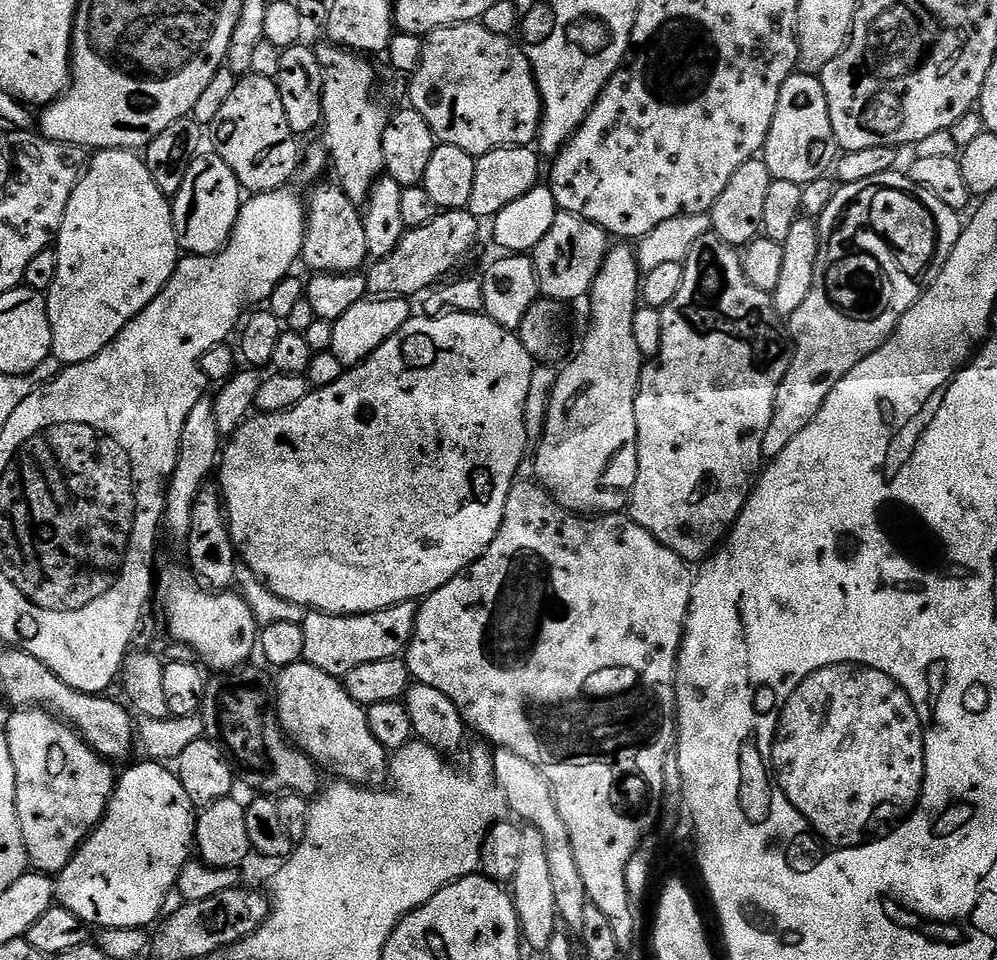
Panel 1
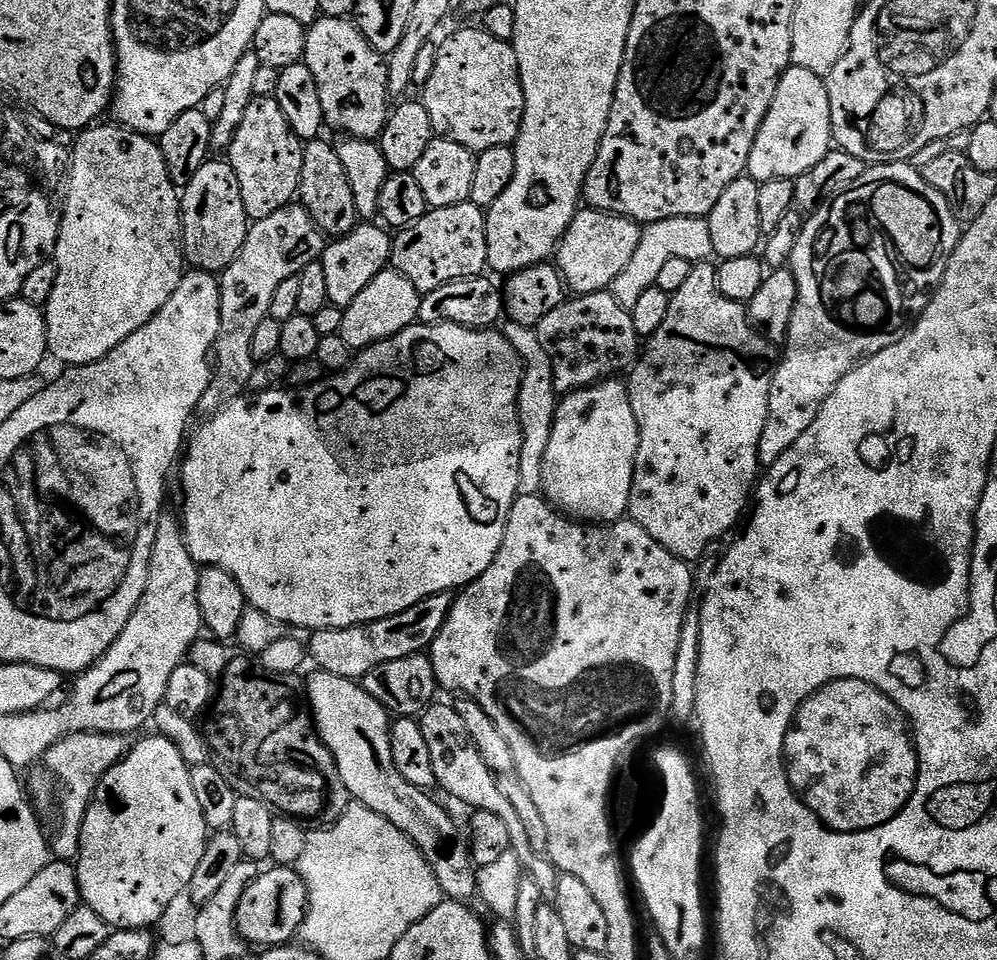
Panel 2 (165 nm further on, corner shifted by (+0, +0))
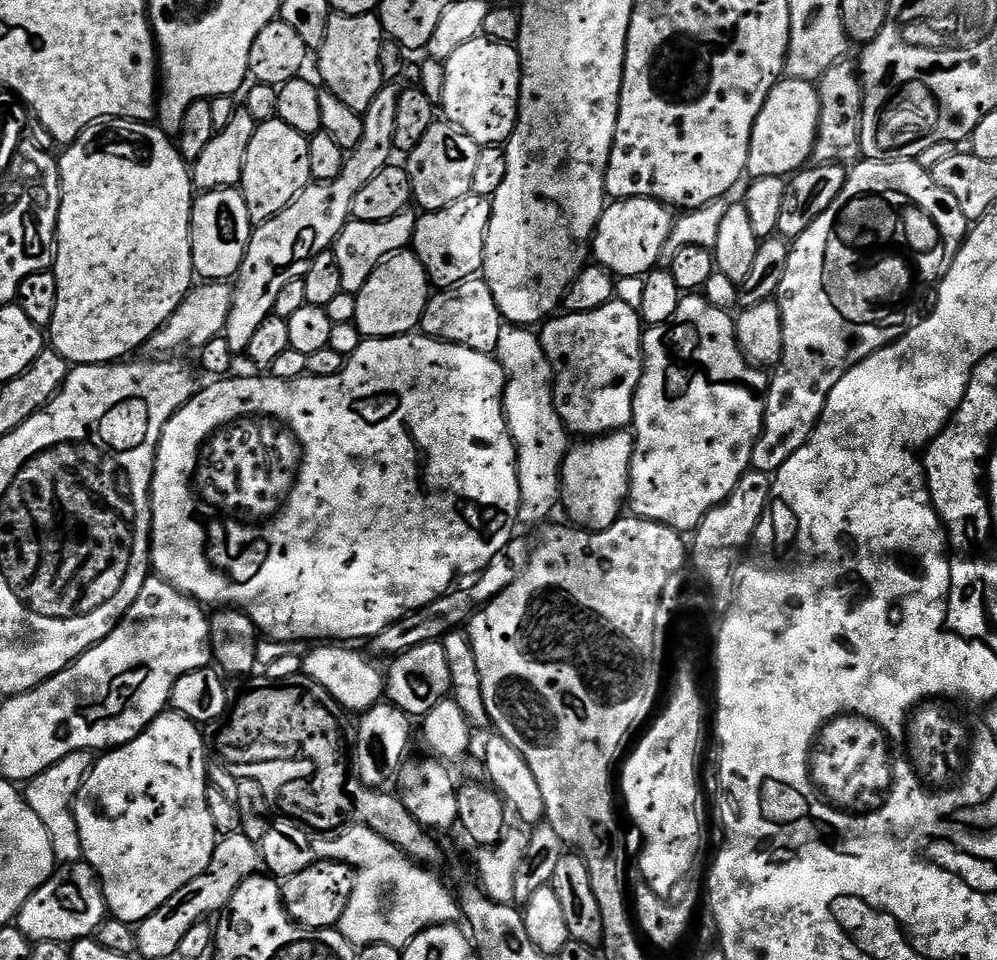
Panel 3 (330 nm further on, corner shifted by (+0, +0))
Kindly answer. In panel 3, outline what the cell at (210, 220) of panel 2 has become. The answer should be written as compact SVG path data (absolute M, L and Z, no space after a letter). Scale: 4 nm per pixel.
M239 187L200 192L192 201L192 270L204 282L228 282L242 266L254 225Z

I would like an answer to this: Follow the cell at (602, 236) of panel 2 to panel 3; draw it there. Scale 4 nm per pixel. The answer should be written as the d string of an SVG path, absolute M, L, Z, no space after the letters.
M626 198L625 200L612 200L605 207L600 221L592 234L591 255L595 263L612 273L613 277L622 276L647 276L661 263L660 255L666 246L666 238L670 238L670 230L674 223L673 209L666 204L660 204L657 200L650 198Z

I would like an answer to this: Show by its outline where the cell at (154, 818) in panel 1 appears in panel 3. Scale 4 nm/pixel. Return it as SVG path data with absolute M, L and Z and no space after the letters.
M165 710L161 712L160 716L155 722L148 728L144 729L142 734L138 734L132 739L129 744L123 744L121 748L113 748L105 751L104 756L97 759L88 772L88 776L84 779L84 784L80 788L80 792L77 793L74 803L74 811L77 820L78 834L81 838L81 850L83 852L83 859L89 864L91 868L96 872L96 879L100 882L100 889L104 892L104 902L108 905L108 911L115 919L126 922L133 926L139 926L143 920L150 918L150 914L154 914L154 910L158 910L162 906L162 902L166 902L166 898L170 898L170 894L178 894L178 890L182 890L182 886L186 886L186 882L194 882L194 878L198 878L198 874L205 872L210 866L210 862L214 858L214 850L216 849L216 842L218 839L218 833L214 826L214 818L210 818L210 806L208 805L208 789L210 787L209 771L210 771L210 752L206 747L206 740L204 744L204 736L202 733L201 725L195 724L190 718L186 718L180 712L173 712L171 710Z

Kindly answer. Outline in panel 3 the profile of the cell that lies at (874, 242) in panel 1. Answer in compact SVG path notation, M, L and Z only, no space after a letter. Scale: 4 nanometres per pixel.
M864 160L849 171L848 181L842 186L838 198L834 198L834 202L830 202L830 206L826 206L826 210L818 214L818 218L814 218L812 225L791 245L790 262L786 262L786 274L782 277L782 286L778 293L778 303L784 323L784 357L780 359L770 376L768 394L764 401L764 428L760 432L760 437L756 439L752 455L752 468L755 471L769 474L781 471L784 465L799 453L807 442L808 435L816 429L816 423L820 420L822 410L826 406L826 398L830 390L838 386L840 379L855 364L861 364L870 354L899 340L914 326L922 323L925 316L932 313L932 309L936 307L936 294L940 284L944 281L944 276L950 270L969 231L970 222L962 214L962 206L958 206L954 194L942 190L942 186L934 182L931 171L922 167L916 160Z

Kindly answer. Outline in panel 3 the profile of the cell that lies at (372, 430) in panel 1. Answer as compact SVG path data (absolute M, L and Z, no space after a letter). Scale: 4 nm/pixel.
M409 334L406 336L386 336L383 338L361 339L358 350L344 361L344 369L330 378L300 376L297 380L282 382L271 374L256 374L260 376L240 376L233 384L228 382L212 382L209 388L201 387L196 395L191 396L180 409L173 414L170 422L162 430L160 445L156 447L156 465L152 475L152 538L150 541L150 568L161 580L174 586L180 592L185 592L201 605L231 606L254 621L257 629L265 637L274 640L291 640L293 642L356 642L352 640L371 641L386 626L401 620L406 614L418 610L422 606L430 606L438 598L453 591L459 576L475 577L492 563L494 554L502 550L514 539L515 528L518 528L520 515L520 487L516 473L516 443L508 429L508 420L504 416L504 386L506 377L504 368L495 355L470 350L466 346L451 344L445 340L435 340L433 336Z

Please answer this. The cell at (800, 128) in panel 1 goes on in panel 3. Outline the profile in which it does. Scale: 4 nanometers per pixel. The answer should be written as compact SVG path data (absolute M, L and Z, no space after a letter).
M782 78L770 90L750 138L747 175L752 180L771 176L791 177L812 160L814 142L818 134L820 93L810 80Z

